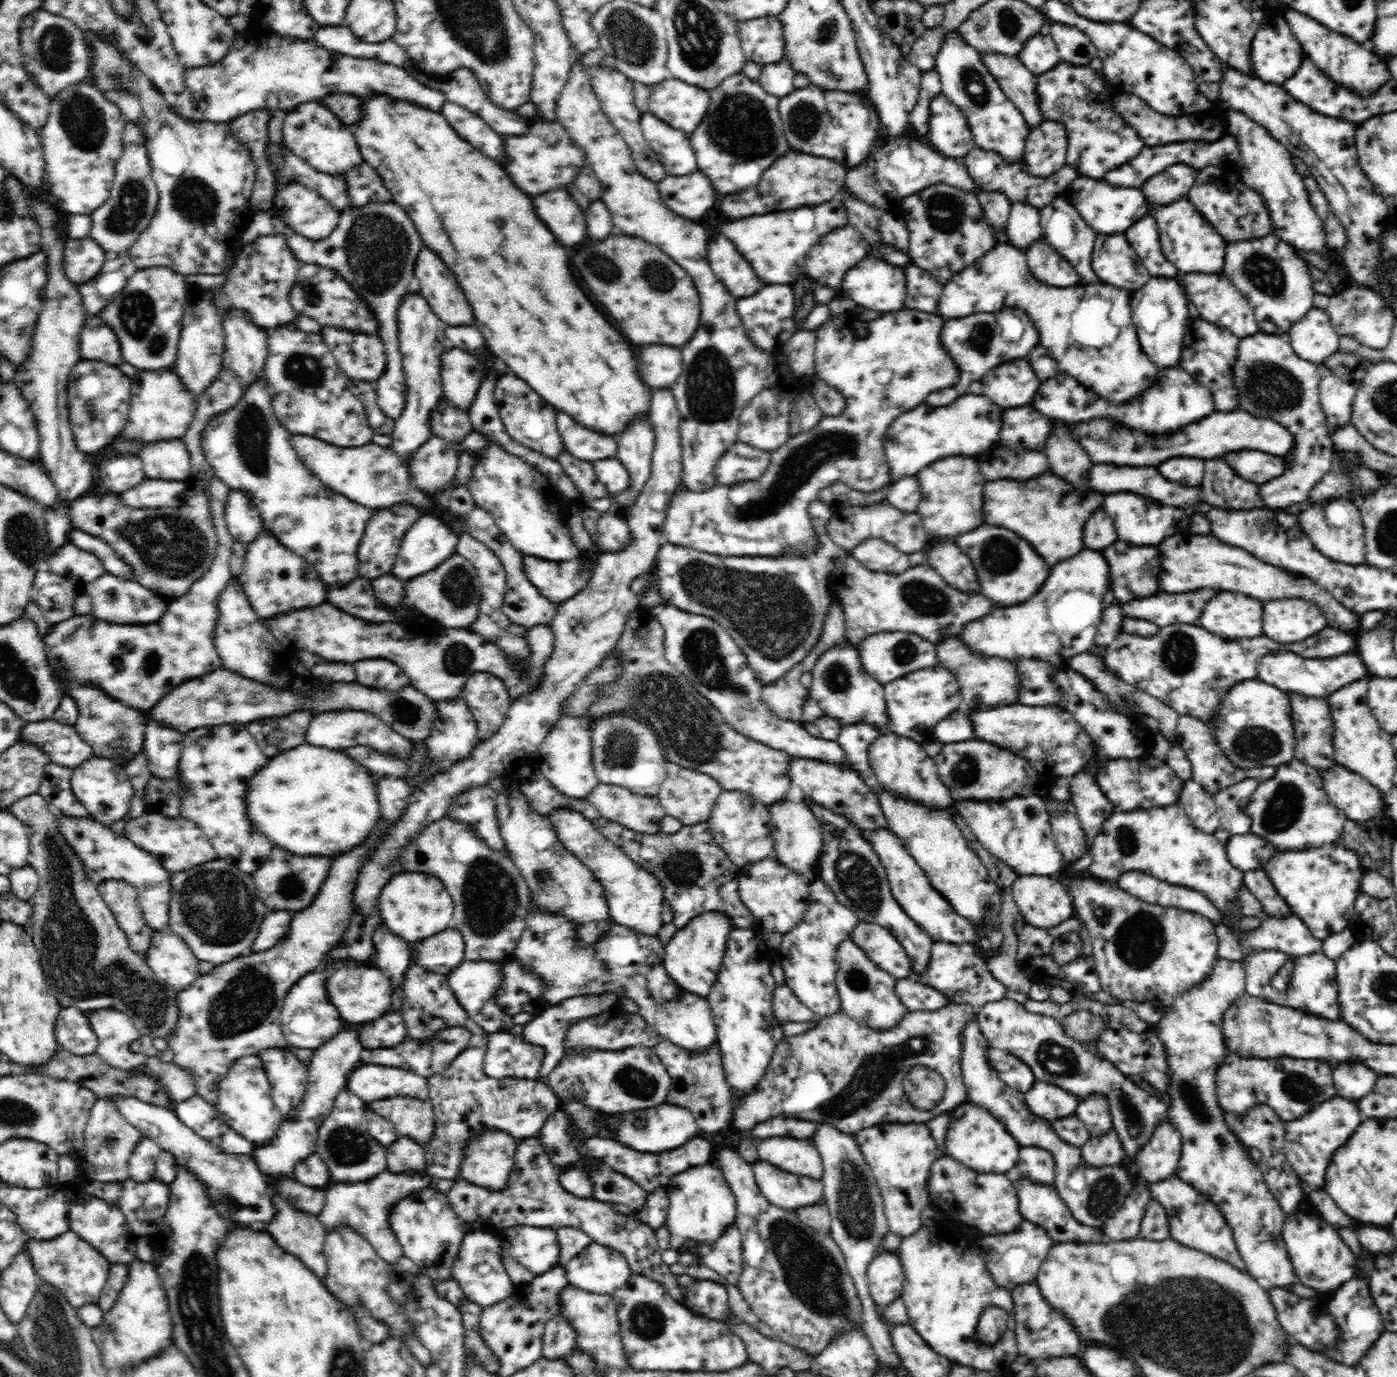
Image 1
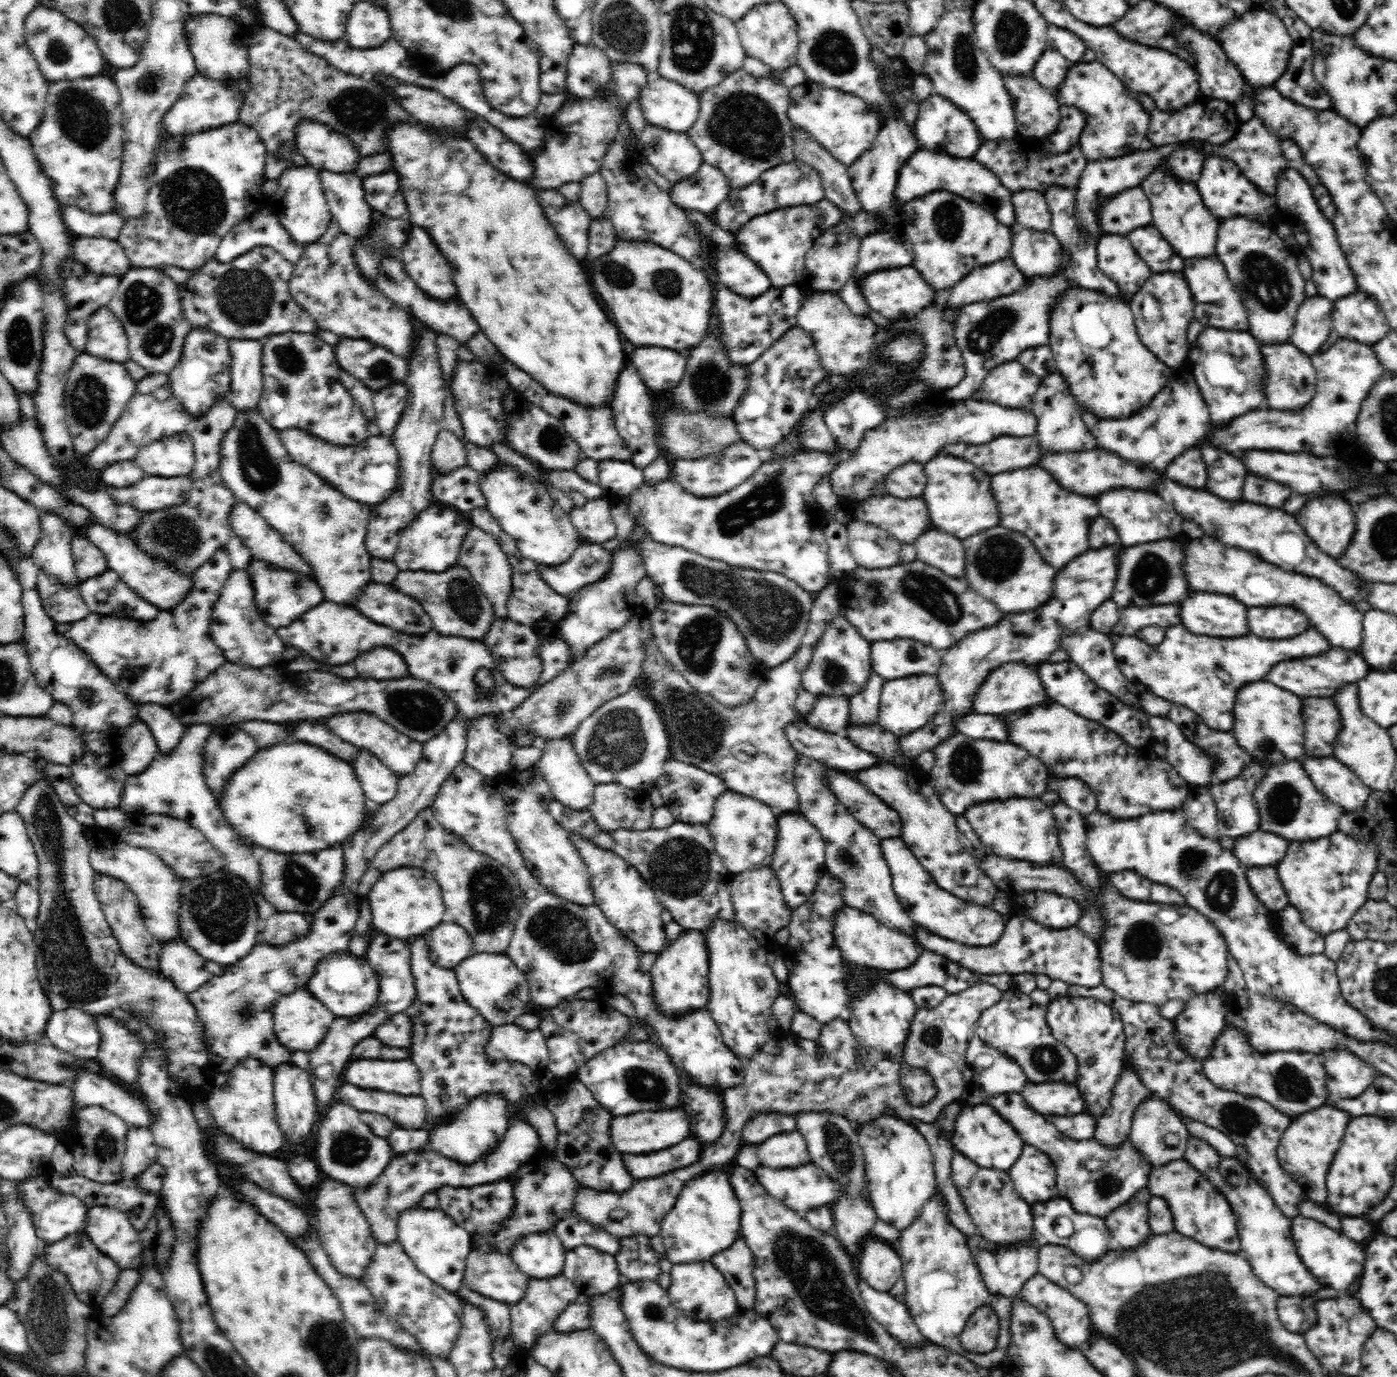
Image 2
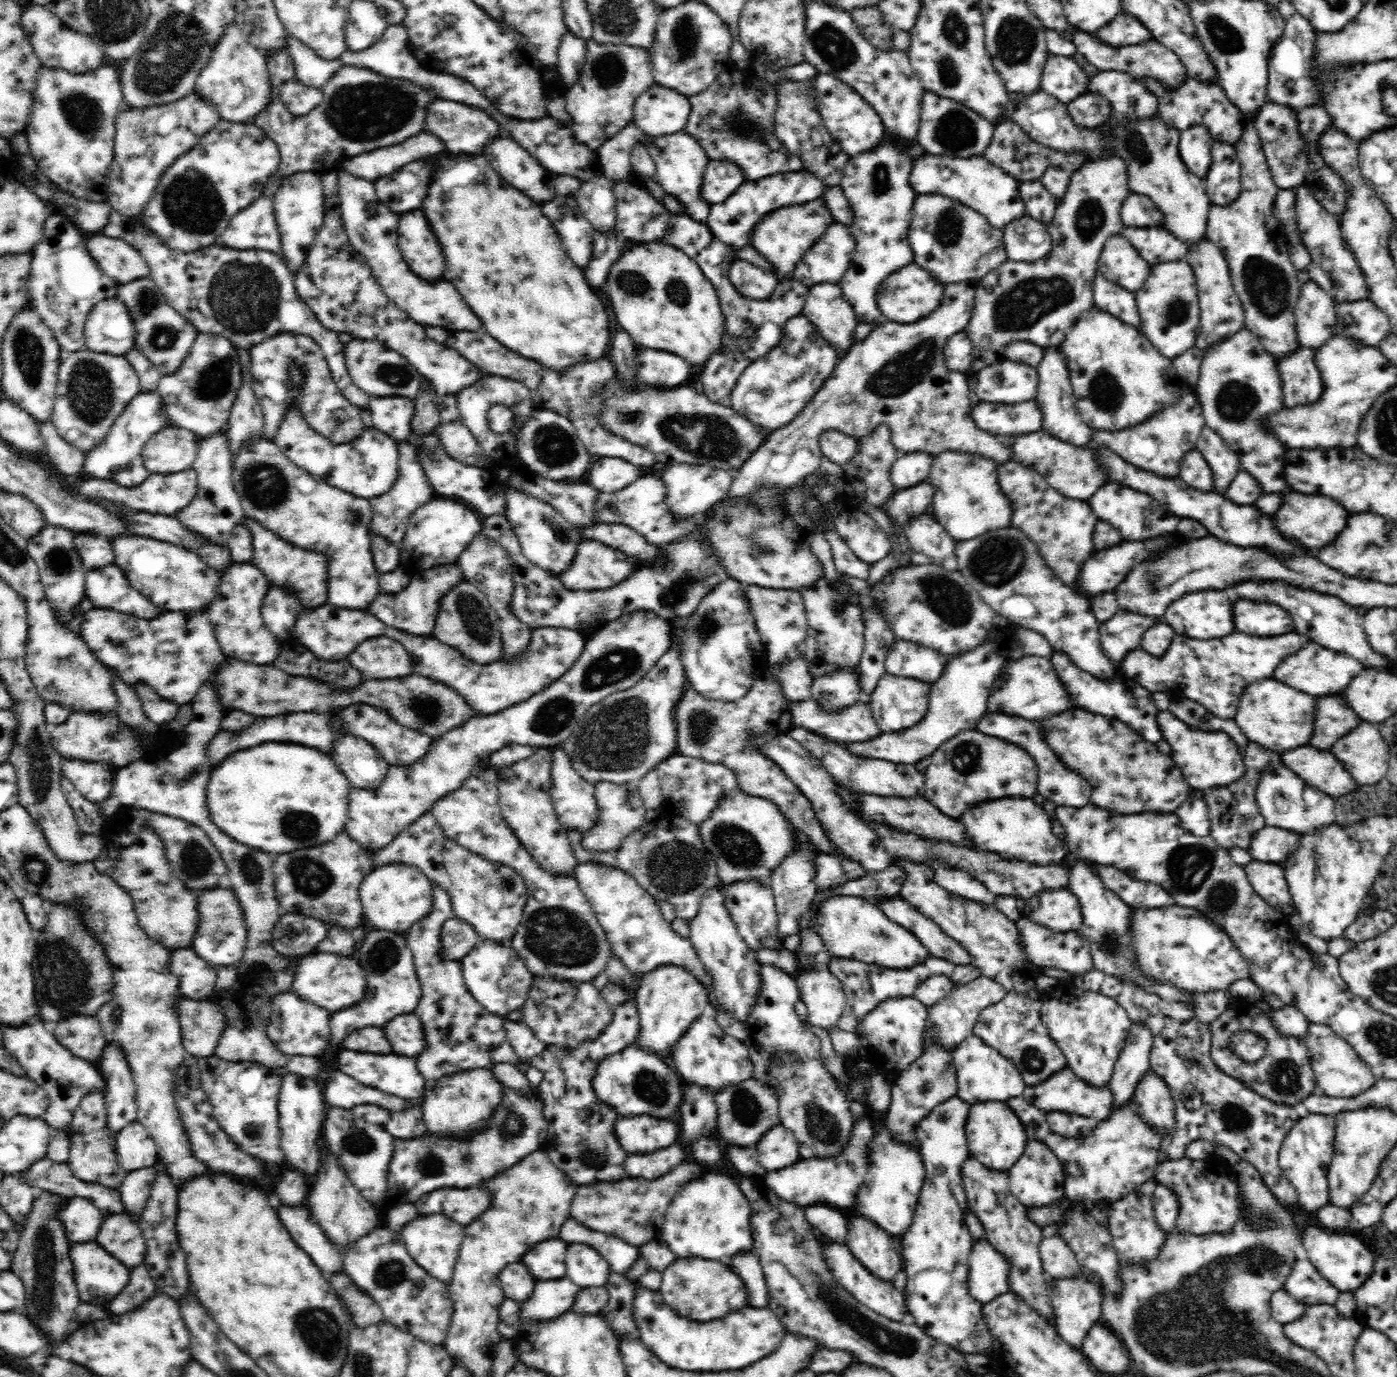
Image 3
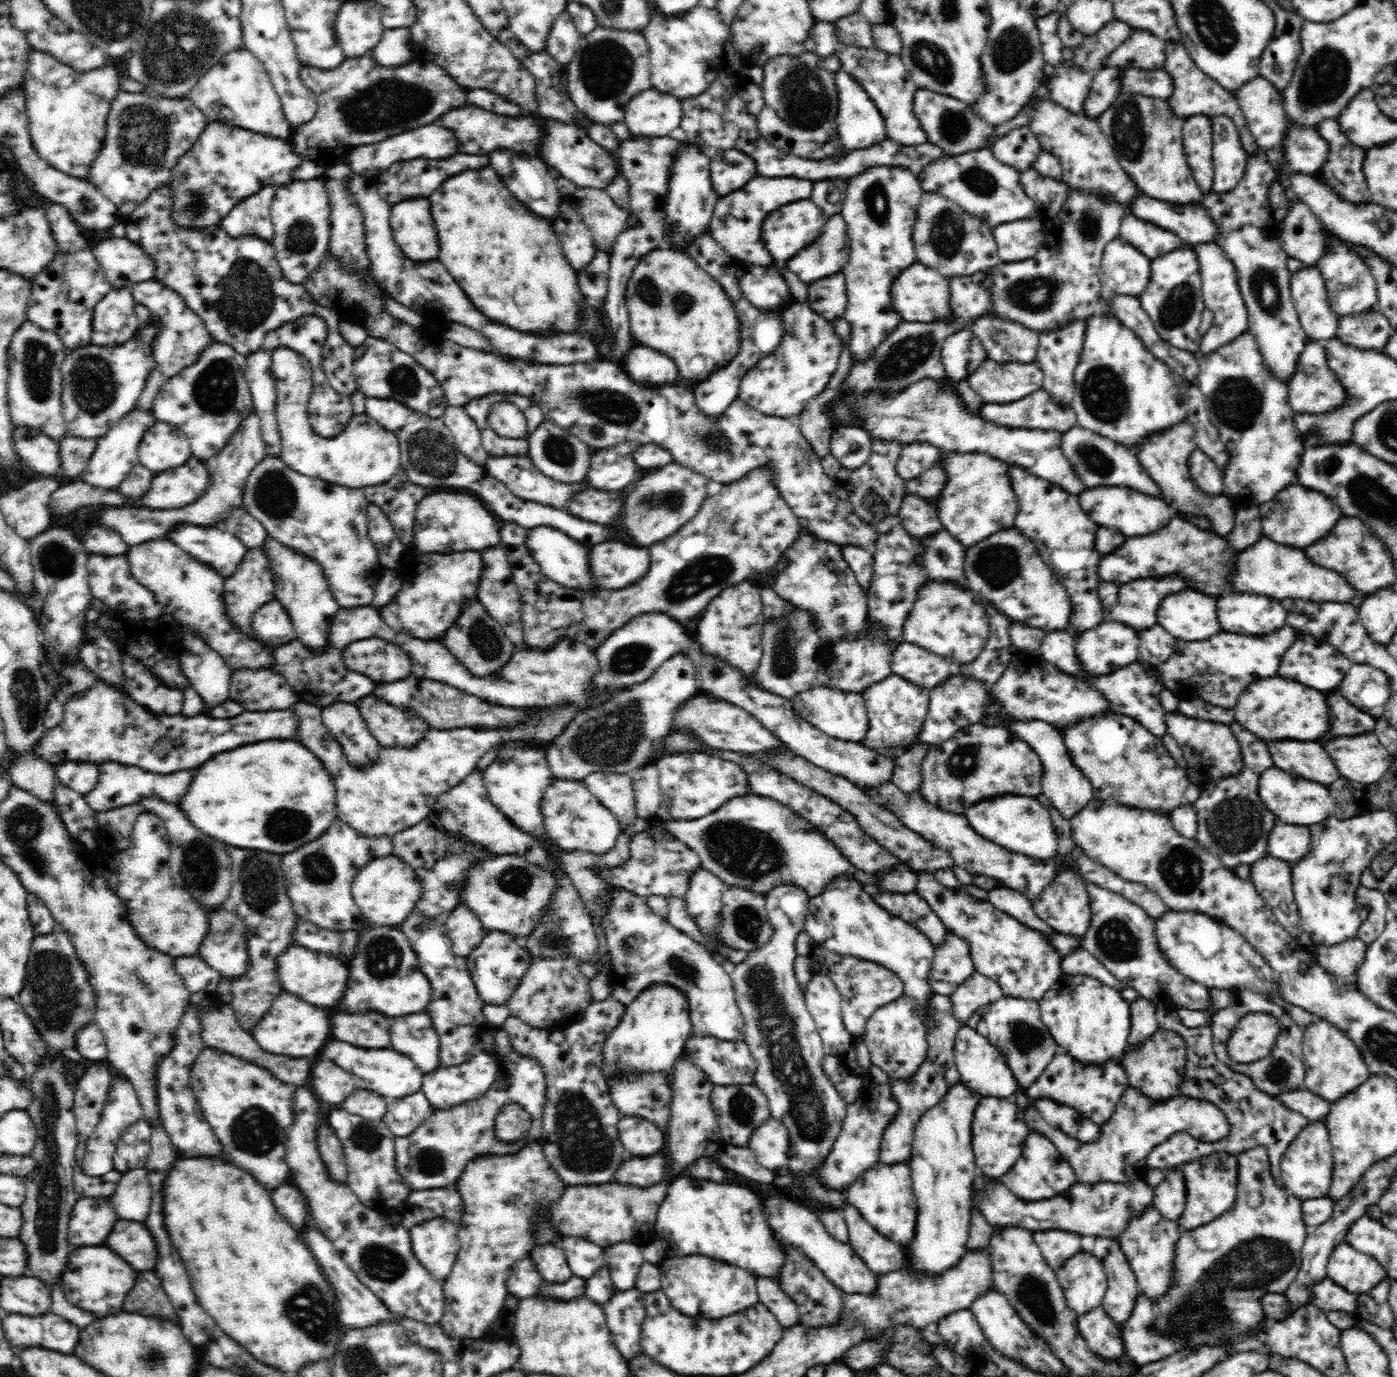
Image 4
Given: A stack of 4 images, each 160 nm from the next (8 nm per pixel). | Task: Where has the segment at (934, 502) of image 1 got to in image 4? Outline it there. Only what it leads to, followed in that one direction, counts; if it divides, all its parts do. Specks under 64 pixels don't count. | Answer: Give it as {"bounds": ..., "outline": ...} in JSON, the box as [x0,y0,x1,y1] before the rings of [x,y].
{"bounds":[936,452,1018,547],"outline":[[[942,452],[940,462],[947,475],[947,482],[938,496],[936,510],[943,528],[956,541],[969,547],[996,531],[1014,527],[1018,506],[1008,475],[1010,465],[978,452]]]}

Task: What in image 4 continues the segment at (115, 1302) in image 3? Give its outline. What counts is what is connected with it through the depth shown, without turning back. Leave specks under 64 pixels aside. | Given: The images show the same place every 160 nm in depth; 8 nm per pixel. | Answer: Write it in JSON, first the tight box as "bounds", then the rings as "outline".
{"bounds":[122,1270,179,1324],"outline":[[[154,1270],[137,1272],[138,1278],[136,1278],[132,1290],[124,1296],[122,1310],[148,1316],[156,1314],[179,1324],[178,1315],[162,1290],[160,1278]]]}

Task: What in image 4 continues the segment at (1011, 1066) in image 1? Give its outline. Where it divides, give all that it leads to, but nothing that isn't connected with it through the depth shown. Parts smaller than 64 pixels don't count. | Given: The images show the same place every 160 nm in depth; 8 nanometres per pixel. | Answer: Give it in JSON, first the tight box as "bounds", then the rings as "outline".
{"bounds":[954,1025,1019,1100],"outline":[[[964,1025],[956,1033],[954,1057],[961,1075],[960,1082],[980,1096],[1012,1100],[1019,1091],[1018,1081],[1005,1062],[1004,1056],[983,1034],[973,1028]]]}

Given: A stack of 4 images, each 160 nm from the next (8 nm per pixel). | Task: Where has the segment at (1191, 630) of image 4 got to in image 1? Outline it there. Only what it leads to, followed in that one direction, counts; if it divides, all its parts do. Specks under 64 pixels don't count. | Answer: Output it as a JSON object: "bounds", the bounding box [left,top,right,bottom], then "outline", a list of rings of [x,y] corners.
{"bounds":[1201,591,1262,639],"outline":[[[1222,591],[1206,606],[1201,624],[1206,630],[1229,639],[1262,636],[1262,602],[1238,592]]]}

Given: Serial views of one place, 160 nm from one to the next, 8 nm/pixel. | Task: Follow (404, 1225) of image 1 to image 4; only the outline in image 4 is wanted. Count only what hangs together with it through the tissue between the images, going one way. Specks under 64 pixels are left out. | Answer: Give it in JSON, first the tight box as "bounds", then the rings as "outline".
{"bounds":[408,1217,460,1280],"outline":[[[432,1217],[408,1229],[415,1257],[436,1280],[445,1279],[459,1255],[460,1223]]]}

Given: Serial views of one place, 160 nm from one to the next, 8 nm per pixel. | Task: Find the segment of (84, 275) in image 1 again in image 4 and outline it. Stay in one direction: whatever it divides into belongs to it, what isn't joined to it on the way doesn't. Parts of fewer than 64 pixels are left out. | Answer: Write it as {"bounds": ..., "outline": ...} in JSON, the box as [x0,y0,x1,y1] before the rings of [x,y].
{"bounds":[91,234,154,288],"outline":[[[122,234],[93,242],[91,249],[114,287],[126,288],[154,278],[154,261]]]}

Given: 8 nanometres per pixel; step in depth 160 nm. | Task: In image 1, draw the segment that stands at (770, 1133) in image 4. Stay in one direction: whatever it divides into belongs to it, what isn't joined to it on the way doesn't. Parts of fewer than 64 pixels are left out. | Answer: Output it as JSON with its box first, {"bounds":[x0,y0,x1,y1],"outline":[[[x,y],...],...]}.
{"bounds":[758,1137,822,1181],"outline":[[[772,1137],[758,1144],[758,1156],[789,1173],[822,1181],[822,1157],[810,1140]]]}

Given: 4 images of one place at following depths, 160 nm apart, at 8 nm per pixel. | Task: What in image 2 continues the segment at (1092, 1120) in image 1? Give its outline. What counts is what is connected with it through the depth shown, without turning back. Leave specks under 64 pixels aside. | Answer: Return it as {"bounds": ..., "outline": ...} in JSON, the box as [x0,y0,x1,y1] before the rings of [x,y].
{"bounds":[1046,996,1126,1120],"outline":[[[1061,996],[1049,1002],[1046,1018],[1054,1038],[1063,1042],[1078,1059],[1080,1072],[1075,1084],[1084,1099],[1083,1112],[1098,1120],[1111,1105],[1115,1084],[1124,1070],[1126,1037],[1120,1014],[1104,1002]]]}

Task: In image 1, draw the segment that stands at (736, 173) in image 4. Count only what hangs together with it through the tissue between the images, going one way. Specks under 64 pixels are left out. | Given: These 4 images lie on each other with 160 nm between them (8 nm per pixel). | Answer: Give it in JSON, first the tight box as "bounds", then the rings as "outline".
{"bounds":[656,170,717,218],"outline":[[[698,170],[684,176],[667,175],[656,185],[664,205],[678,216],[696,218],[715,205],[717,192]]]}

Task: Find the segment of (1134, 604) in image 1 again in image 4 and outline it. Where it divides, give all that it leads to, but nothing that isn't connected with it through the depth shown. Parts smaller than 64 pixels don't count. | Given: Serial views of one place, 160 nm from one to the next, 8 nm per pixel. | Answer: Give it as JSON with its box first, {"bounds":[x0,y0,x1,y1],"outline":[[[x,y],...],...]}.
{"bounds":[1075,619,1139,678],"outline":[[[1104,619],[1098,626],[1084,631],[1075,641],[1075,653],[1088,674],[1099,678],[1139,659],[1139,631],[1123,622]]]}

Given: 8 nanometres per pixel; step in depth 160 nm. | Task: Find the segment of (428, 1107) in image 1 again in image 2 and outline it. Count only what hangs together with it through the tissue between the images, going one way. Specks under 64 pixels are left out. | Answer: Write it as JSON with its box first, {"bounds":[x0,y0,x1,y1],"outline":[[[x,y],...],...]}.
{"bounds":[338,1084,426,1129],"outline":[[[344,1084],[338,1090],[338,1099],[356,1110],[387,1116],[398,1126],[410,1129],[422,1129],[425,1126],[426,1107],[421,1095],[404,1096]]]}

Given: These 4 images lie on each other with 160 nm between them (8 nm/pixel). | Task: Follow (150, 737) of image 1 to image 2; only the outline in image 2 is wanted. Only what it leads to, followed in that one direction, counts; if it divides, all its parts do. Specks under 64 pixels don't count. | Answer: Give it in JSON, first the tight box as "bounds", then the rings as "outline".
{"bounds":[138,704,185,755],"outline":[[[143,704],[138,706],[139,721],[148,726],[156,746],[158,755],[171,753],[183,737],[185,727],[168,709],[168,706]]]}

